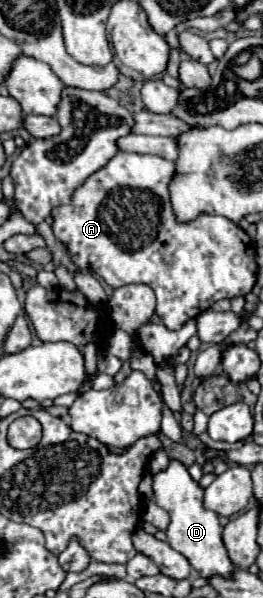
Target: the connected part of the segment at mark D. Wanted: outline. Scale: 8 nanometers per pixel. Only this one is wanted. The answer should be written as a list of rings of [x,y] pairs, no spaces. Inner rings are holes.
[[[172,459],[164,471],[152,475],[152,489],[154,489],[154,503],[166,509],[170,515],[170,525],[166,529],[170,547],[180,551],[202,577],[210,577],[216,573],[228,577],[234,571],[234,565],[222,543],[222,527],[218,523],[218,515],[204,509],[202,503],[204,489],[190,477],[188,467]]]

